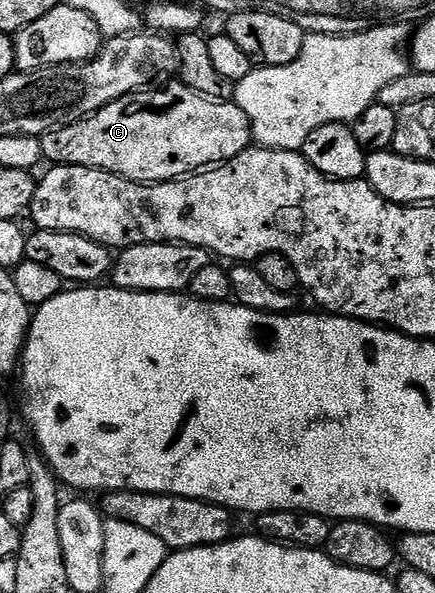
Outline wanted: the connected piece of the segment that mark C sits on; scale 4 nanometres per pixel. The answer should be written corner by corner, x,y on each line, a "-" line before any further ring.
181,82
174,83
167,84
164,88
152,87
150,90
130,92
109,102
84,120
74,120
71,124
44,132
41,137
43,160
52,165
72,164
105,170
138,184
160,184
223,164
252,147
251,123
237,105
233,102
210,100
208,96
189,90

